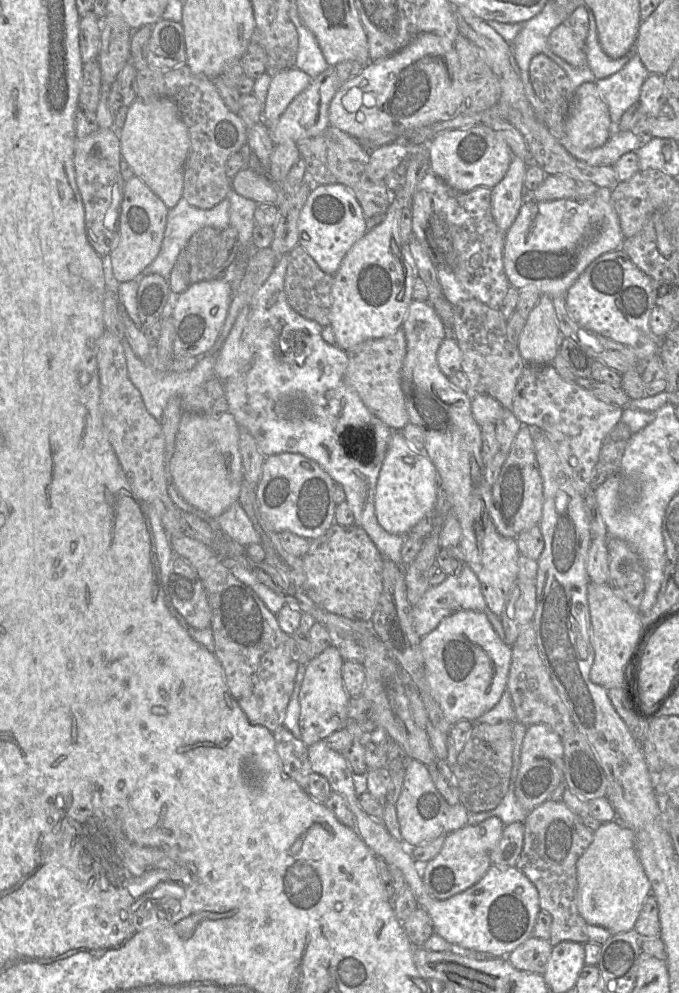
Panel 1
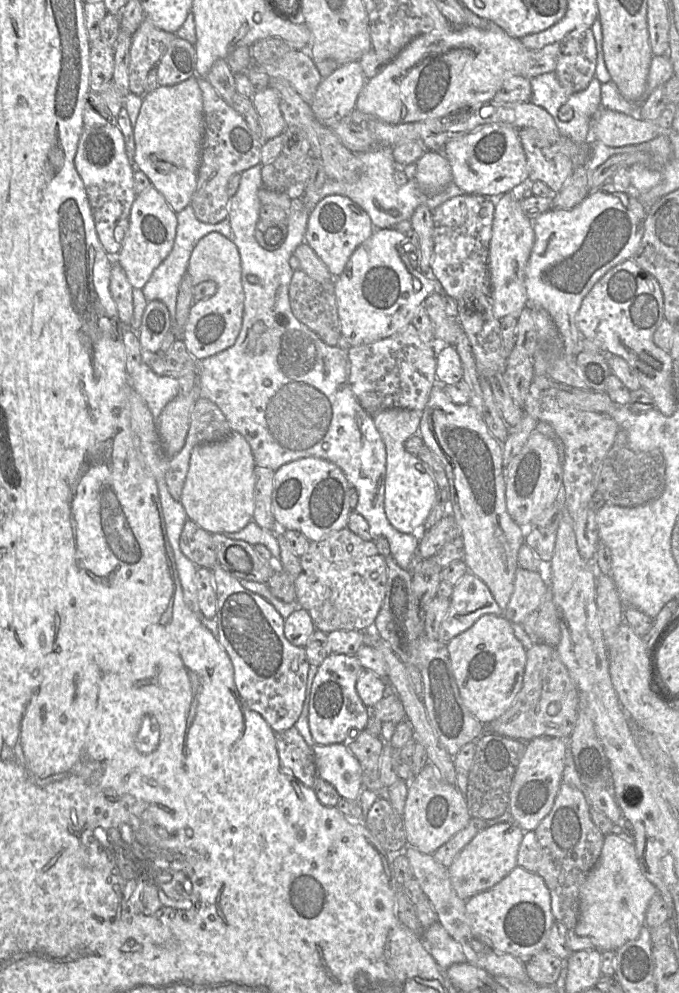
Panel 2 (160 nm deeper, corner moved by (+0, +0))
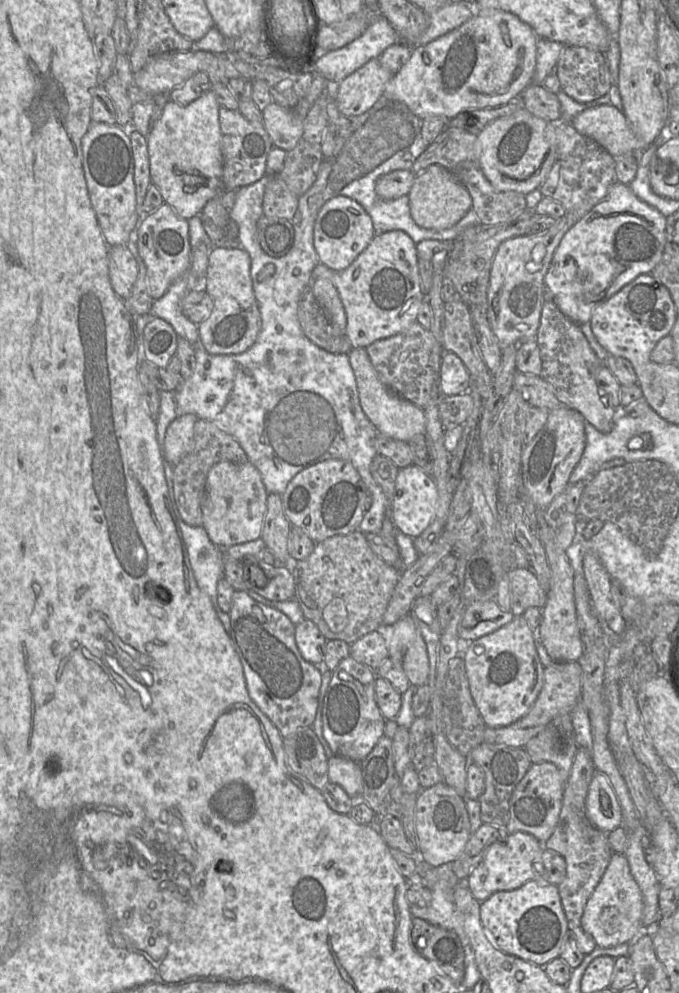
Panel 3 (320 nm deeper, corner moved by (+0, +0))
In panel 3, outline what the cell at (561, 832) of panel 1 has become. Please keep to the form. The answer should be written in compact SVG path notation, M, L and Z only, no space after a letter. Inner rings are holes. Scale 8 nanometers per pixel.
M579 748L566 781L559 820L551 837L542 843L546 848L558 852L565 860L566 876L557 887L569 932L575 936L578 947L585 955L591 953L597 944L582 928L581 918L589 897L601 880L614 853L608 843L607 834L592 825L586 815L586 798L595 772L591 752Z

